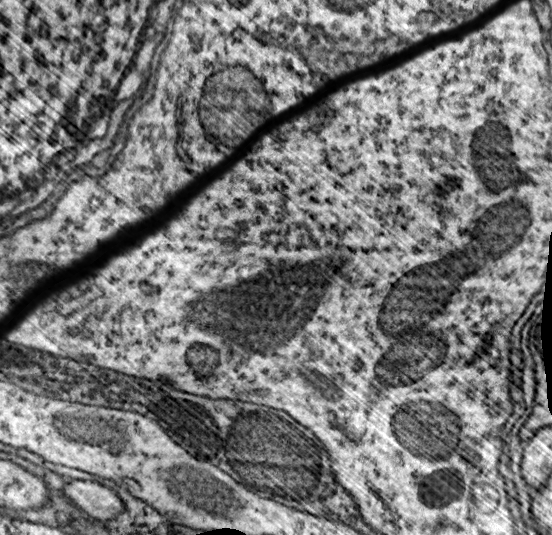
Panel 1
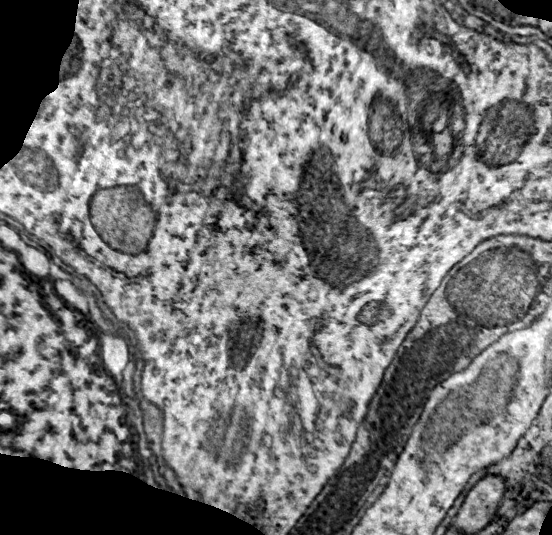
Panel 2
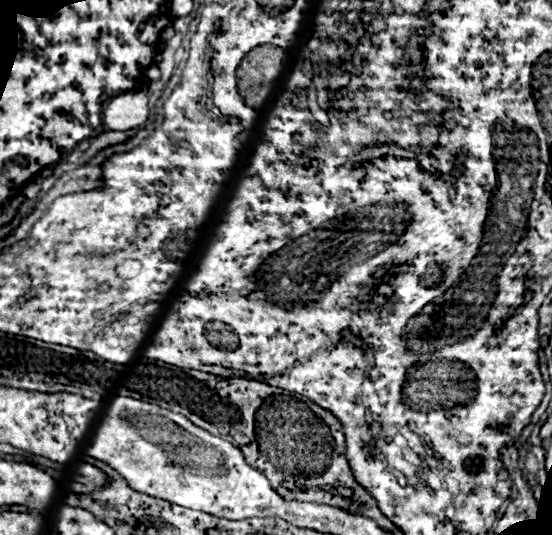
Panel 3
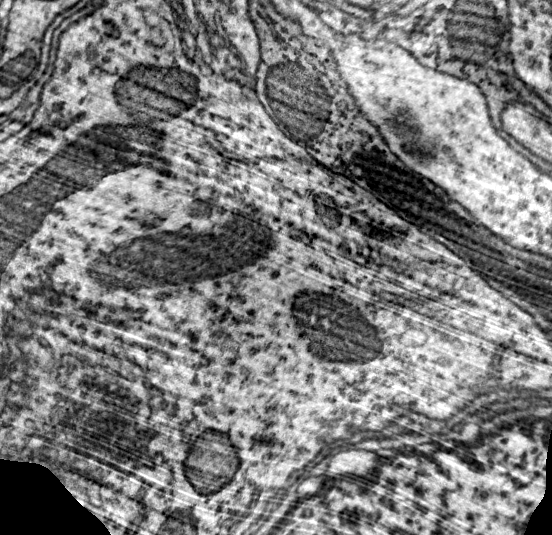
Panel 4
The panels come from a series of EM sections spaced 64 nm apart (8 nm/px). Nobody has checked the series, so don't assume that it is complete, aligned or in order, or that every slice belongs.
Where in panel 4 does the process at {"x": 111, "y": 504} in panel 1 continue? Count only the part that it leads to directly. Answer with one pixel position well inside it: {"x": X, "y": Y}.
{"x": 528, "y": 126}

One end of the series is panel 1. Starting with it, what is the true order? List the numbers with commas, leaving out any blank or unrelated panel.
1, 2, 3, 4

